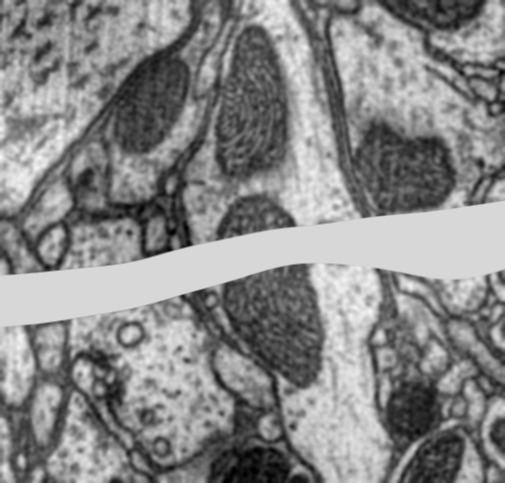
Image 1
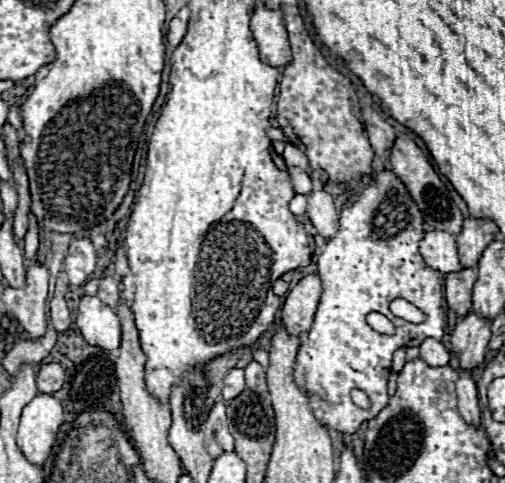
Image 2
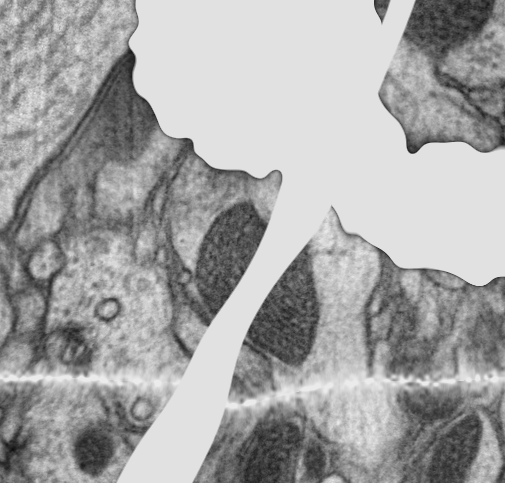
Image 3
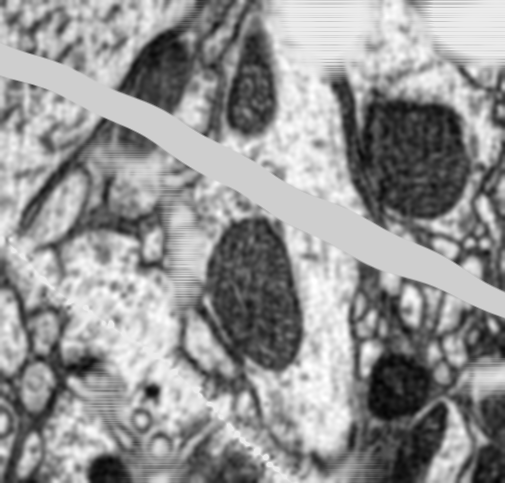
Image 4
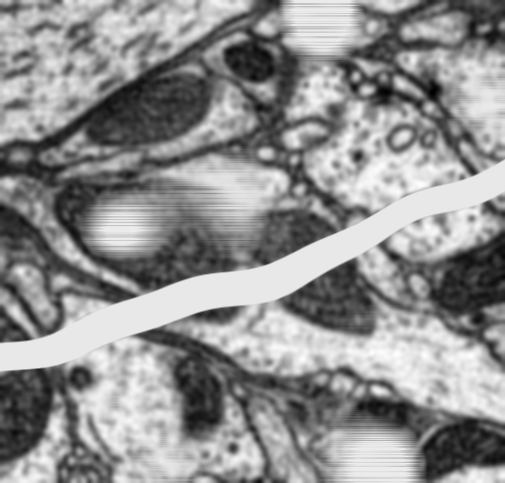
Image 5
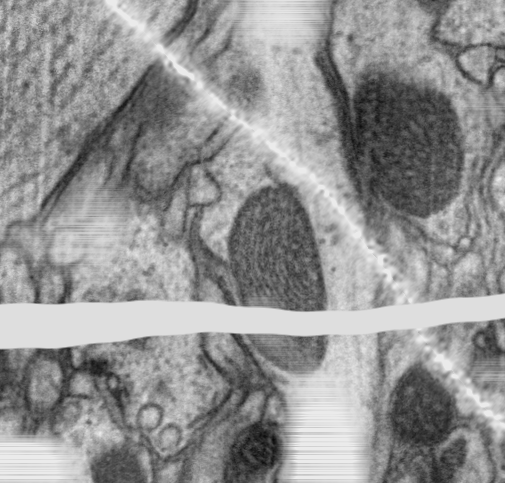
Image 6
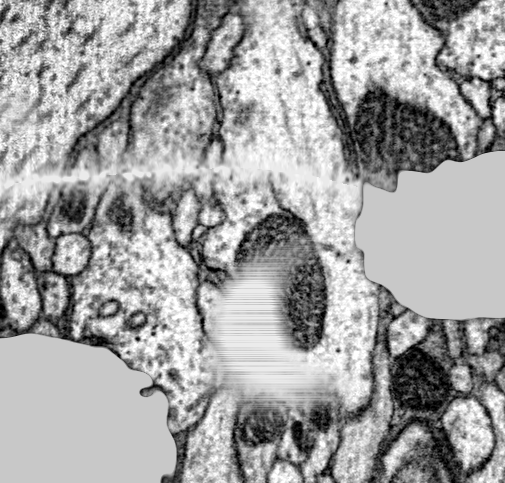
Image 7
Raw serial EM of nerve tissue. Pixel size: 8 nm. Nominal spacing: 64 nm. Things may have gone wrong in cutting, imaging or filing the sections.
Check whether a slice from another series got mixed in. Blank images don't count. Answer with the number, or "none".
none

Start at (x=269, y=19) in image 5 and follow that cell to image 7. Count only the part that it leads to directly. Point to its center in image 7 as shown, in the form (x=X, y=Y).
(x=76, y=210)

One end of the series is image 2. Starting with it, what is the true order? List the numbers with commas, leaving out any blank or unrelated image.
2, 7, 6, 4, 3, 1, 5

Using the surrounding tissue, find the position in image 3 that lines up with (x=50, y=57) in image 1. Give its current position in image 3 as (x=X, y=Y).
(x=27, y=74)

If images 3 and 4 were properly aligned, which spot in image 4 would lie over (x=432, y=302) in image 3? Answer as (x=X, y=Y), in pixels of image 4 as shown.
(x=414, y=301)

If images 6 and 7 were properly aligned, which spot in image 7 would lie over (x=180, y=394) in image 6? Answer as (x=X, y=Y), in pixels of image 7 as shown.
(x=181, y=376)

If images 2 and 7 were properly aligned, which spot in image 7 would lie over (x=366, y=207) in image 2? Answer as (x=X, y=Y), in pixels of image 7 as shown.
(x=147, y=205)

